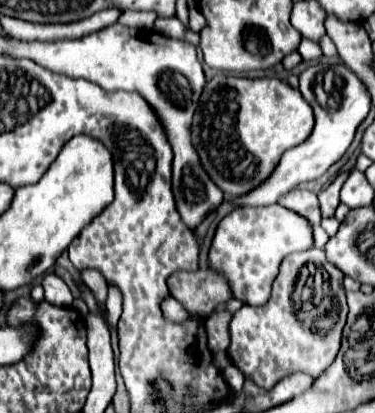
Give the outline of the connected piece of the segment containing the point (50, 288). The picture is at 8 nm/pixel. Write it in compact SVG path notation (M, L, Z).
M47 273L41 283L43 283L43 289L45 289L45 299L49 303L59 305L59 307L71 307L73 295L71 295L69 287L65 285L65 281L59 275Z

